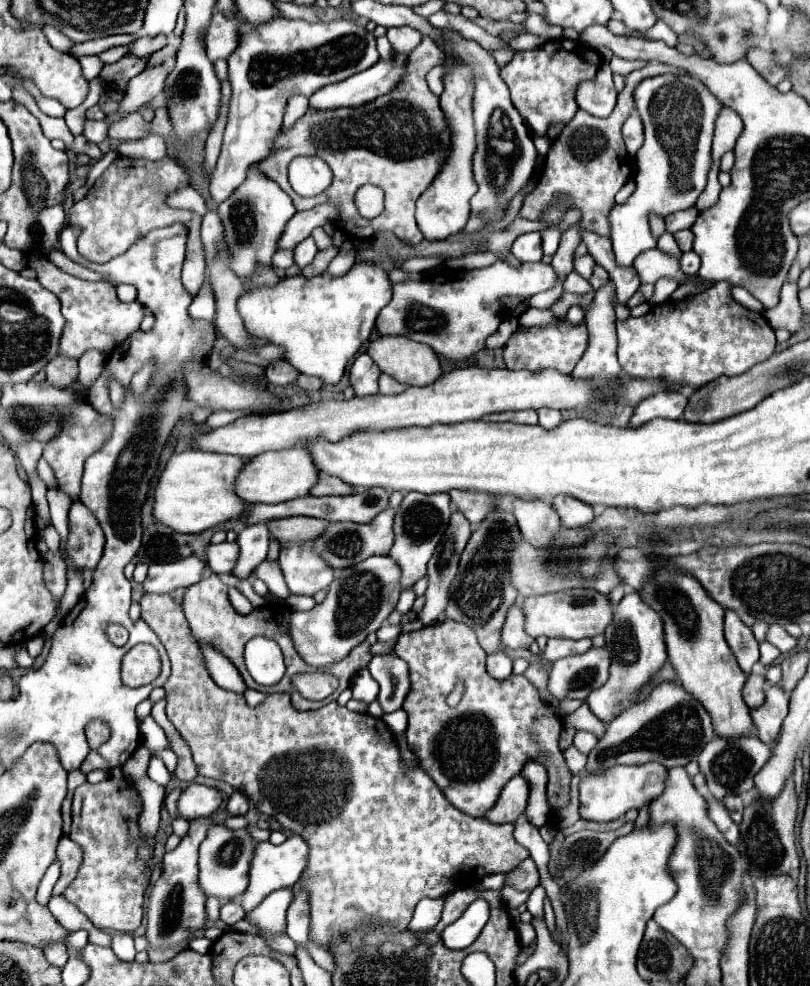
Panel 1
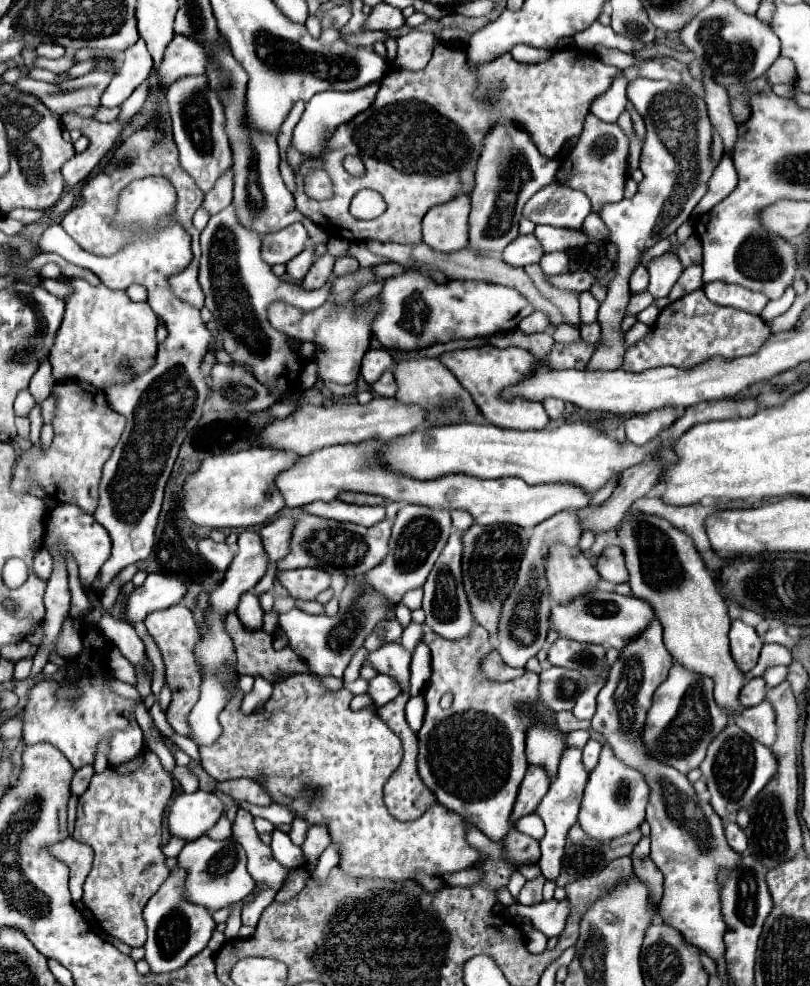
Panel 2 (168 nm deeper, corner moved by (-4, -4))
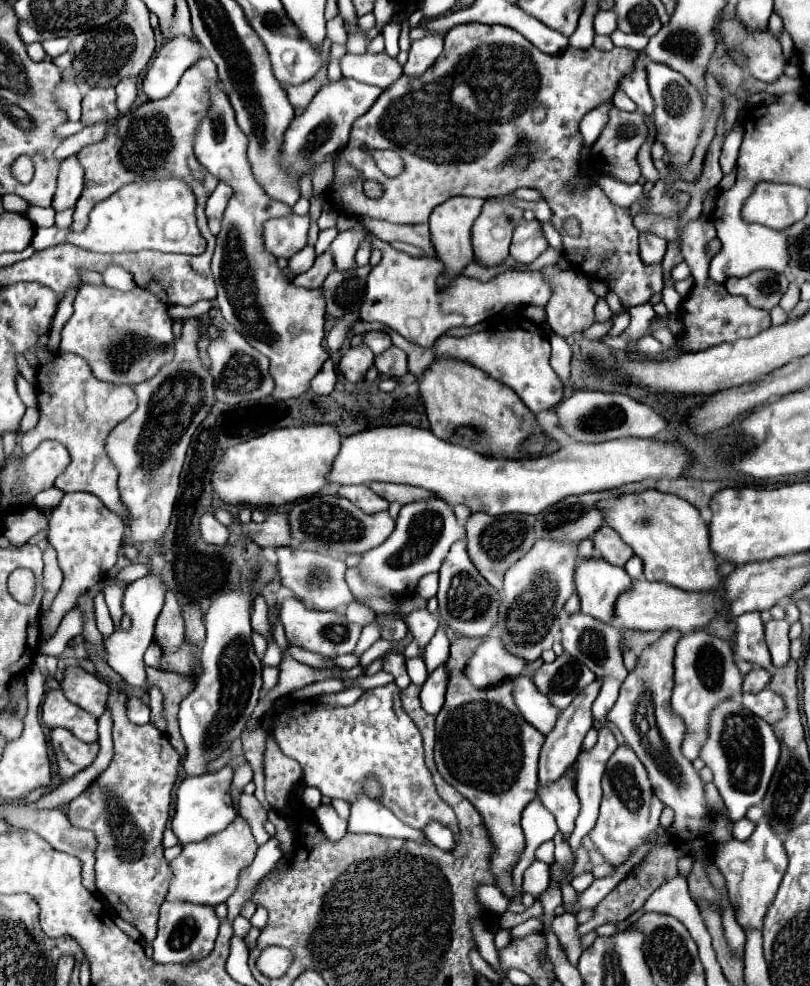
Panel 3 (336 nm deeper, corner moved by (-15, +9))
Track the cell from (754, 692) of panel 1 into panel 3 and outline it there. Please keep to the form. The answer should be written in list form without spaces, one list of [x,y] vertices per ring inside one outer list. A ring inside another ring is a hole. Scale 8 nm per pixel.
[[[755,667],[751,669],[747,675],[745,675],[745,681],[743,681],[743,691],[751,691],[751,693],[759,693],[763,691],[771,681],[771,673],[767,669],[761,669],[761,667]]]

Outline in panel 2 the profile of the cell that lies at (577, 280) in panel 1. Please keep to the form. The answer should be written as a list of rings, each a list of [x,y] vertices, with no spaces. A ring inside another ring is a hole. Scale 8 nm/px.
[[[590,292],[580,294],[580,318],[584,324],[592,324],[598,320],[598,308],[600,302]]]

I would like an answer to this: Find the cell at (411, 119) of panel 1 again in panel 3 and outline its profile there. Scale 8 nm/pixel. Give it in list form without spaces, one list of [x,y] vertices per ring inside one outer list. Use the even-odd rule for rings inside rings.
[[[481,23],[457,25],[445,35],[445,49],[435,61],[435,65],[431,65],[431,69],[427,69],[421,77],[413,77],[413,79],[401,75],[391,87],[387,87],[379,95],[373,107],[353,123],[351,139],[339,151],[339,159],[355,167],[359,171],[359,177],[351,183],[329,187],[329,197],[339,211],[351,217],[371,217],[389,223],[415,225],[415,223],[427,223],[433,207],[441,205],[443,201],[455,195],[487,199],[487,197],[505,195],[509,191],[515,191],[517,187],[533,187],[539,189],[547,199],[553,211],[551,225],[561,233],[565,255],[569,257],[573,267],[579,271],[587,269],[589,277],[593,279],[607,281],[609,289],[613,289],[621,297],[621,303],[627,307],[647,303],[655,293],[661,293],[663,271],[661,265],[643,265],[643,261],[639,259],[639,233],[633,227],[629,209],[611,203],[599,187],[591,187],[585,193],[581,191],[567,193],[567,181],[571,181],[571,177],[577,177],[579,173],[577,159],[583,143],[579,133],[579,121],[591,109],[611,101],[613,93],[619,89],[621,79],[633,71],[635,59],[637,59],[637,51],[625,47],[615,47],[611,51],[599,51],[595,47],[581,51],[575,47],[567,47],[559,55],[547,55],[535,49],[525,37],[521,37],[511,27],[481,25]],[[541,103],[547,105],[547,117],[543,119],[543,123],[535,123],[531,113]],[[521,137],[535,143],[533,161],[531,165],[527,165],[527,169],[515,169],[511,165],[515,141]],[[361,145],[367,145],[369,149],[391,149],[399,153],[405,165],[403,175],[397,177],[383,175],[375,167],[369,153],[361,151]],[[367,179],[375,179],[385,185],[385,195],[379,201],[367,199],[363,195],[363,181]],[[569,217],[575,217],[579,221],[581,227],[579,237],[567,235],[563,223]]]

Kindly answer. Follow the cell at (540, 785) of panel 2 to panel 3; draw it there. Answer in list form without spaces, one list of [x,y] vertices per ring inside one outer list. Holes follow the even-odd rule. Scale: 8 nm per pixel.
[[[595,679],[591,685],[587,685],[587,689],[583,689],[583,693],[579,693],[579,695],[571,701],[571,705],[561,711],[555,729],[545,737],[545,743],[543,743],[543,747],[541,747],[541,755],[539,755],[539,787],[557,781],[557,779],[577,761],[577,755],[579,755],[579,751],[581,751],[583,737],[587,735],[587,731],[589,731],[591,725],[593,725],[591,703],[595,701],[597,693],[599,693],[599,679]]]

